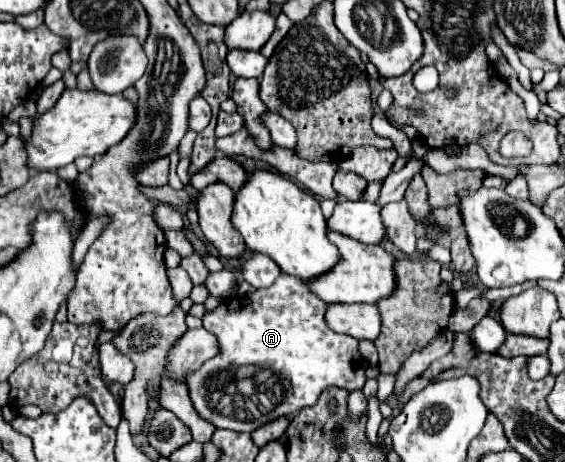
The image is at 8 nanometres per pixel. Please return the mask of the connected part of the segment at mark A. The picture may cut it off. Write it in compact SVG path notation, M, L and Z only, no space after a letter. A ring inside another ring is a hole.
M282 273L278 281L268 289L258 289L252 293L250 301L246 297L232 297L226 303L220 303L214 311L206 311L204 329L214 333L218 339L220 351L210 361L204 361L200 369L190 373L190 381L186 381L190 399L198 415L212 423L214 427L224 427L232 431L254 431L268 421L274 421L282 415L294 415L302 407L314 405L318 395L328 385L338 385L346 391L356 391L364 387L366 375L362 379L362 355L358 351L358 341L350 335L334 333L324 323L328 303L318 299L308 291L304 281L298 277L290 277ZM260 369L260 391L256 381L252 379L254 371Z

